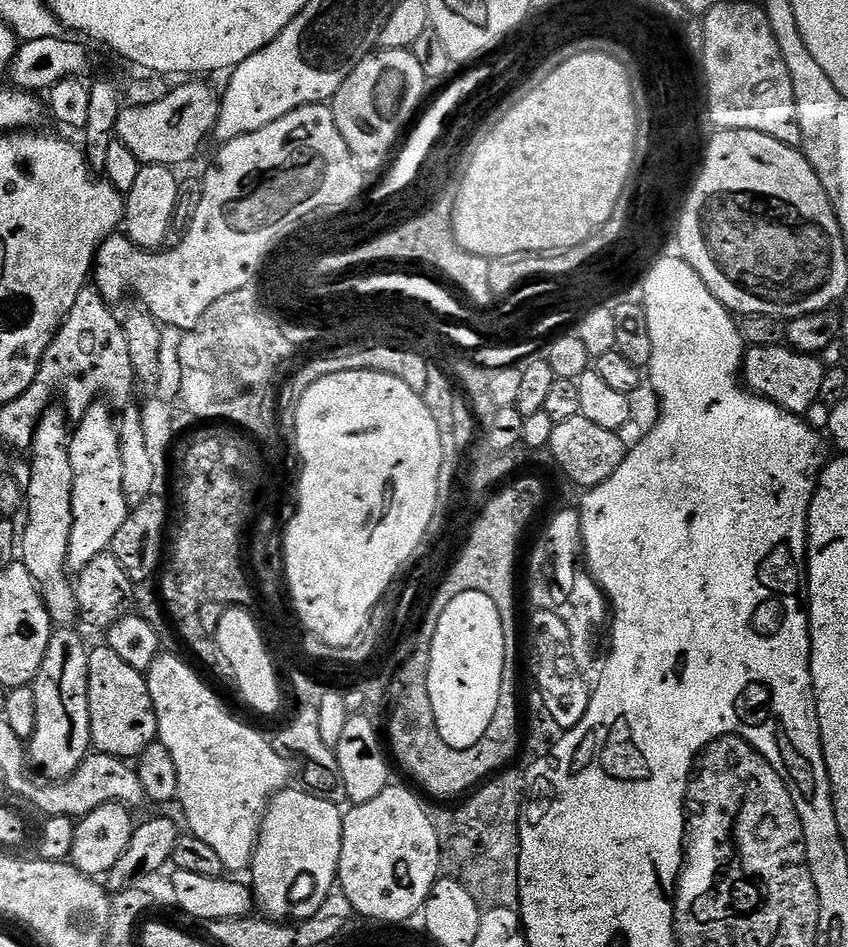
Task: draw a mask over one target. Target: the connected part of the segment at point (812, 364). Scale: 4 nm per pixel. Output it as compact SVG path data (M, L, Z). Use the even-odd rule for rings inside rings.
M755 346L747 349L742 365L742 380L757 396L774 402L795 416L804 416L812 407L817 407L822 378L826 371L820 356L807 356L804 352L793 352L787 346Z

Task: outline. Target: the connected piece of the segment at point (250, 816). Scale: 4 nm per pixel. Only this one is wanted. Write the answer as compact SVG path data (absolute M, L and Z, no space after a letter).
M176 654L156 656L146 673L150 702L154 702L158 718L156 734L159 743L170 750L170 758L174 758L174 770L178 770L178 805L184 811L184 820L188 823L187 831L202 838L206 846L218 853L224 869L229 873L247 873L252 866L252 856L256 852L260 824L264 821L268 801L277 792L289 787L290 765L272 749L271 739L267 735L264 737L258 729L235 720L224 709L223 702L204 685L203 678L186 661L179 658Z

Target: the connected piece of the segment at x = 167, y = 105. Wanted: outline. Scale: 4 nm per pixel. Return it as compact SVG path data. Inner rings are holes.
M192 78L189 84L180 84L173 87L166 94L166 98L158 98L158 102L153 102L150 106L127 106L121 107L118 114L115 139L122 142L122 146L126 146L126 150L130 150L130 154L134 154L134 158L138 158L140 165L145 164L167 164L169 166L177 166L176 164L184 164L187 160L192 160L196 156L196 151L204 144L207 136L211 137L216 130L216 124L220 120L220 99L221 93L216 92L208 84L203 84L203 79Z

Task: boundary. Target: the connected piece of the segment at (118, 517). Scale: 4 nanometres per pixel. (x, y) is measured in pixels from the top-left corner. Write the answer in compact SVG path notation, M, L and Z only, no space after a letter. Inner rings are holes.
M104 402L92 404L70 432L68 449L74 470L74 490L67 565L72 570L84 568L86 562L94 562L94 558L111 549L114 534L122 530L122 522L126 522L130 511L126 494L122 494L120 430L111 410Z

